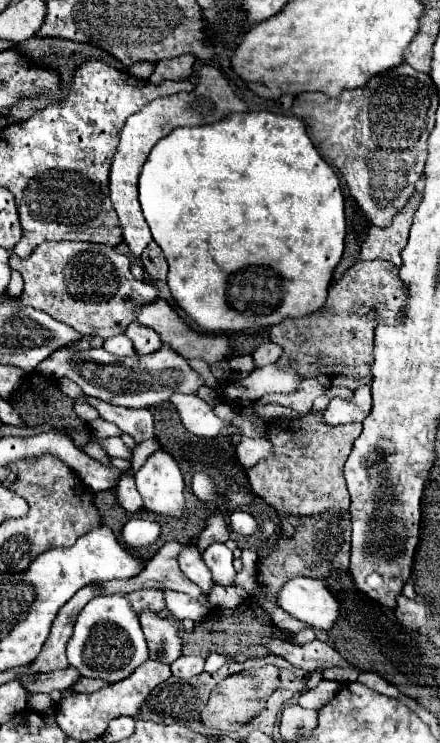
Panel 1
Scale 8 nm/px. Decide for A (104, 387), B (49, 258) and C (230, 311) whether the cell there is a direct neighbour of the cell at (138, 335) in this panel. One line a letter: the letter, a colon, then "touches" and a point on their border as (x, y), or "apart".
A: touches (152, 352)
B: touches (128, 325)
C: apart

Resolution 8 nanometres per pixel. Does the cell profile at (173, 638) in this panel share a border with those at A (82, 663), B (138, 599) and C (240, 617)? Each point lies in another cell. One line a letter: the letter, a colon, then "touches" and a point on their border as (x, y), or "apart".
A: touches (144, 636)
B: touches (148, 611)
C: touches (181, 641)

